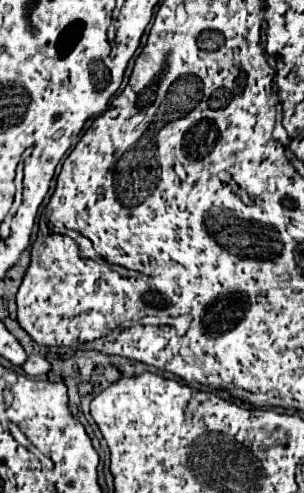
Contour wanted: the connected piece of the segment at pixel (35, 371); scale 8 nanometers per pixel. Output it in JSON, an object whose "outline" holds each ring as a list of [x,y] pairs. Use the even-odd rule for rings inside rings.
{"outline":[[[31,355],[29,361],[23,365],[23,369],[25,369],[27,375],[37,377],[37,375],[45,375],[45,373],[49,373],[49,371],[51,371],[51,365],[49,365],[43,357],[39,357],[39,355]]]}

